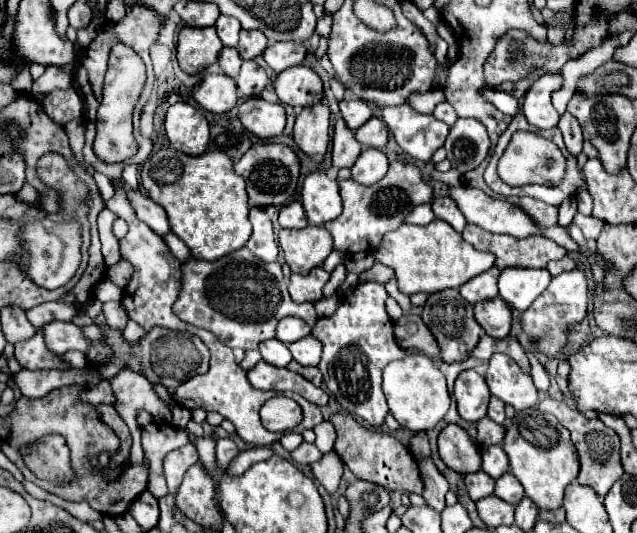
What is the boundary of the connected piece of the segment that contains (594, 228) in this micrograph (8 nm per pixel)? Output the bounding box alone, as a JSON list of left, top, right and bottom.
[574,213,604,239]

